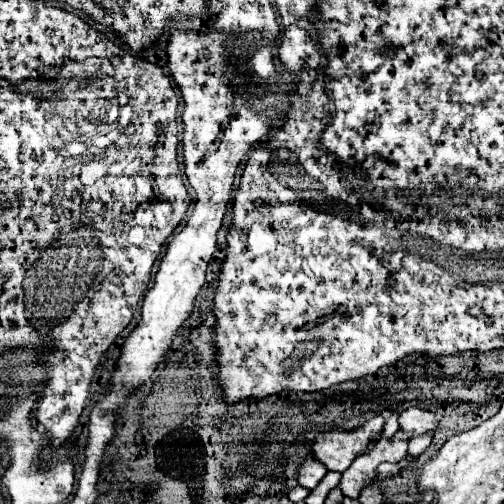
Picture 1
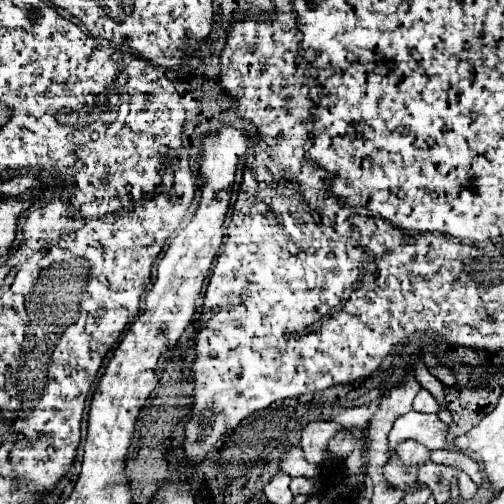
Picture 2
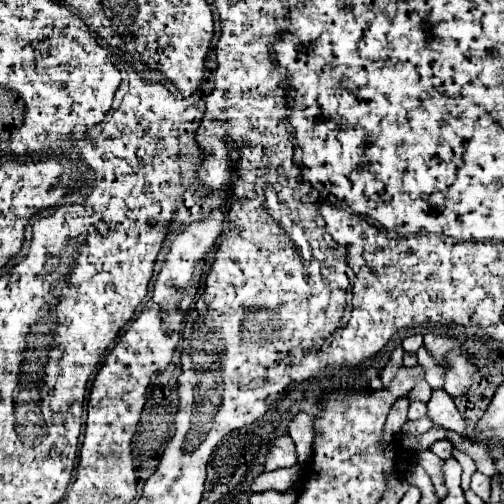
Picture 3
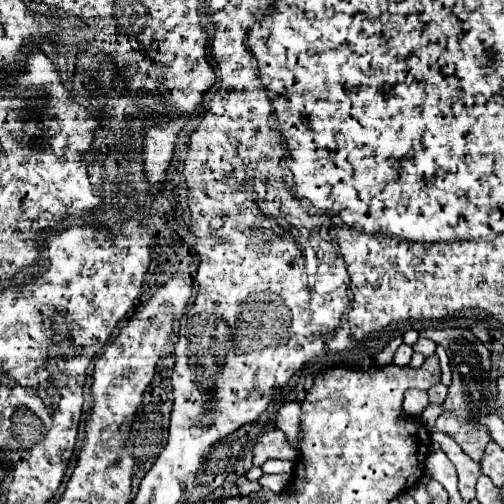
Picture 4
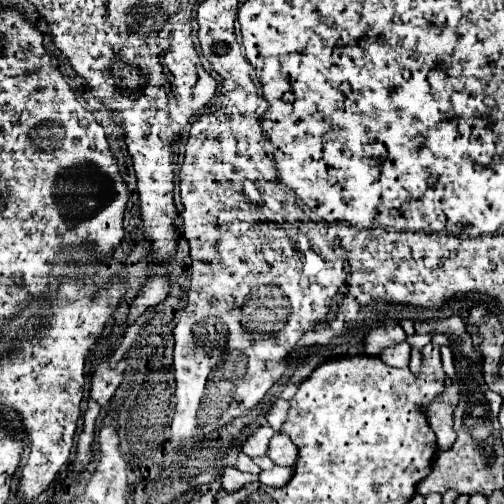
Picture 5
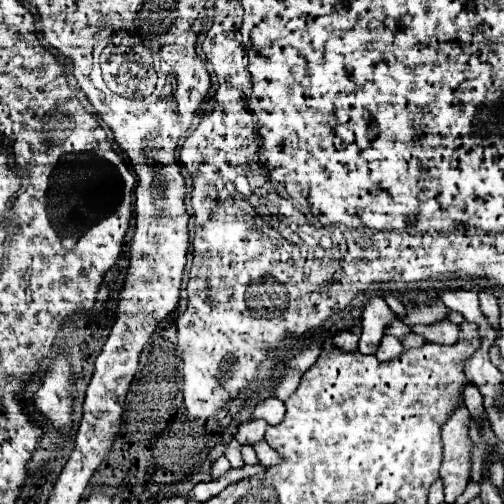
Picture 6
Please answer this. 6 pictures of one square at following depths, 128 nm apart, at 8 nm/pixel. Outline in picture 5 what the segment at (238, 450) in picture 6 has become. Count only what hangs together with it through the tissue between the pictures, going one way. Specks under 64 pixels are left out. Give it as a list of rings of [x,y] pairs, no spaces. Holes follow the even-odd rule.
[[[244,452],[238,456],[238,464],[236,464],[236,468],[240,470],[240,472],[250,472],[250,474],[260,474],[260,468],[252,462],[252,458],[250,456],[244,456]]]

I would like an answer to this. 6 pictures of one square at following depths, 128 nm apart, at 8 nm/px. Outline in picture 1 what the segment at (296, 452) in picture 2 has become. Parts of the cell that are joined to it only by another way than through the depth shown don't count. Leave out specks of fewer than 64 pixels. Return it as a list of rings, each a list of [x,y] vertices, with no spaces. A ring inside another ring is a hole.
[[[306,458],[298,472],[298,482],[300,482],[300,486],[314,490],[320,484],[320,480],[324,478],[324,474],[326,474],[326,468],[320,462],[314,458]]]

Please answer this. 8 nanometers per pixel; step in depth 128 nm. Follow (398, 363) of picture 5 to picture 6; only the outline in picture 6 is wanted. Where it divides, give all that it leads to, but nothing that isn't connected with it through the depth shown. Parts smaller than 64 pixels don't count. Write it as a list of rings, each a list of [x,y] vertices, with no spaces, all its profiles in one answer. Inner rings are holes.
[[[386,336],[386,338],[382,338],[382,342],[380,342],[380,348],[378,348],[378,352],[376,352],[376,358],[388,362],[388,360],[394,360],[394,358],[398,358],[398,356],[402,356],[402,354],[404,354],[404,346],[402,346],[400,338]]]

